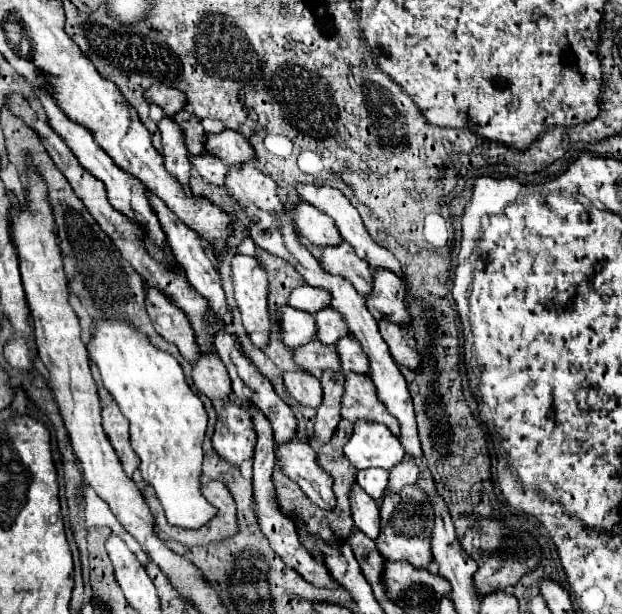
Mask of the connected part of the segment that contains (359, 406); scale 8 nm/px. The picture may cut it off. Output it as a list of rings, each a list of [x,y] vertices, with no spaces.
[[[346,374],[346,394],[342,398],[342,418],[350,422],[358,420],[370,420],[370,422],[380,422],[390,428],[394,436],[398,436],[398,420],[390,416],[386,406],[378,400],[374,382],[370,376]]]

